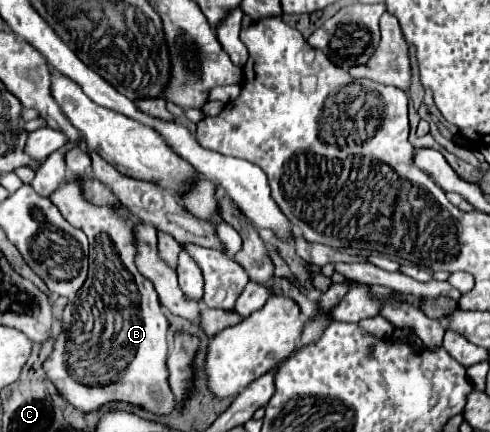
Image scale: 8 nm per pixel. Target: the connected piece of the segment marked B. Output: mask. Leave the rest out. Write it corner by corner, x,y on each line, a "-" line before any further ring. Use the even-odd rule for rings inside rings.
70,178
70,180
66,180
66,182
60,184
48,198
50,198
52,204
60,210
60,214
62,214
72,226
80,228
80,230
88,236
88,240
90,240
90,270
88,270
88,280
84,282
82,290
76,294
76,304
70,302
70,304
66,306
66,312
64,312
64,314
66,314
66,320
72,320
72,322
68,322
68,324
70,324
70,326
68,326
68,336
62,336
62,342
56,342
54,352
52,352
50,358
44,362
44,370
46,370
48,378
50,378
50,380
54,382
54,386
60,390
60,394
62,394
74,408
78,408
78,410
82,410
82,412
106,410
106,408
110,408
110,404
132,404
132,406
138,406
138,408
142,408
142,410
152,412
154,416
170,416
172,410
174,410
174,394
172,394
172,390
170,390
170,386
168,386
168,368
166,368
166,358
168,358
168,322
166,322
164,310
162,310
162,306
160,306
160,302
158,302
158,294
156,294
152,282
146,280
146,278
138,272
138,268
136,268
136,264
134,264
134,258
136,258
136,238
134,238
134,232
132,232
134,224
132,224
128,218
122,218
122,216
116,212
116,208
112,208
112,206
96,206
96,204
90,204
90,202
84,198
84,184
82,184
82,178

